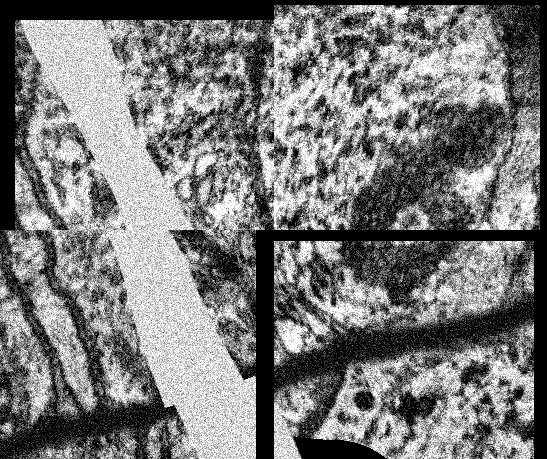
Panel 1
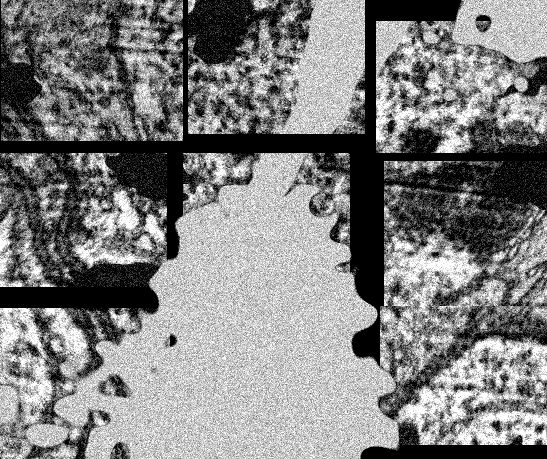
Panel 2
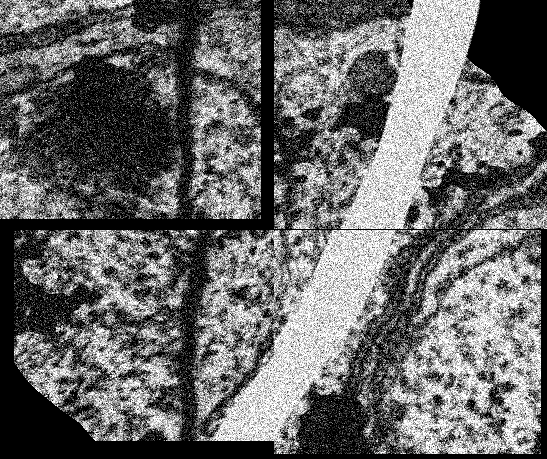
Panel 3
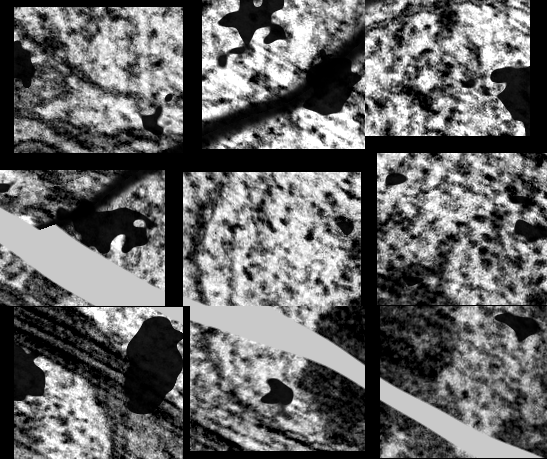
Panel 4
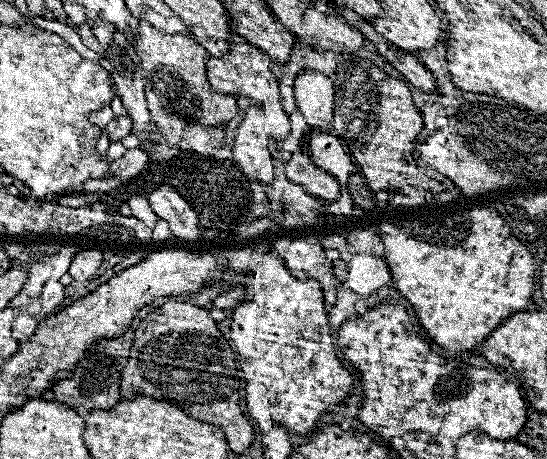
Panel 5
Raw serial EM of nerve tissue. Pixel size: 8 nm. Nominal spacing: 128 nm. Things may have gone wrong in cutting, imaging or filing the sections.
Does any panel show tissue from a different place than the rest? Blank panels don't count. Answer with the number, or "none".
5

